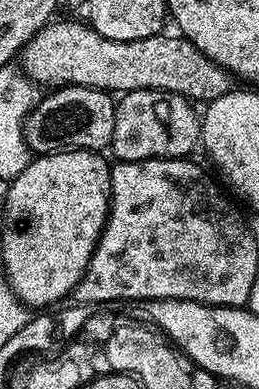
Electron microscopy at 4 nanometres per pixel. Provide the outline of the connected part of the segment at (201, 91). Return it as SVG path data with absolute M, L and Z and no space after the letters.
M53 19L25 44L18 64L24 75L37 86L77 84L100 88L109 94L123 94L134 90L162 90L183 96L189 101L207 102L233 91L234 80L222 66L218 66L198 46L179 34L161 34L138 38L134 42L118 42L102 38L102 34L76 20Z

